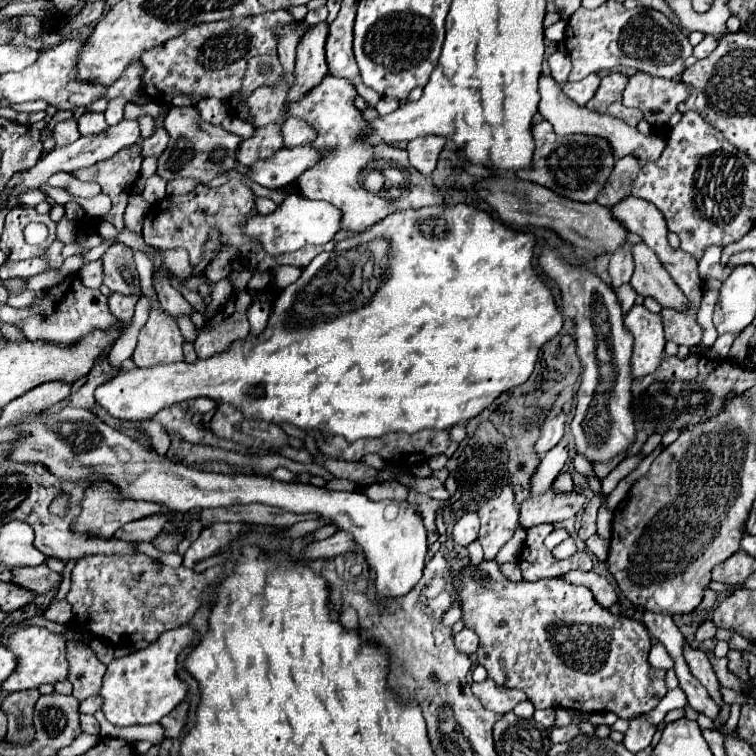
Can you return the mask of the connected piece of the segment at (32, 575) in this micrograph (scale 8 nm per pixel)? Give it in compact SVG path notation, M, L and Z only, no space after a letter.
M36 565L36 567L20 567L14 569L14 579L12 583L32 589L36 593L50 593L60 587L62 575L56 571L50 571L46 565Z

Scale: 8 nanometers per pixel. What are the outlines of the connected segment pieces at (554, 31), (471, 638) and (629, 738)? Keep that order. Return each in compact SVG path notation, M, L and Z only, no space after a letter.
M558 21L558 23L550 25L550 27L546 27L546 39L560 43L564 39L564 25L566 25L564 21Z
M464 627L460 633L454 635L454 643L456 643L456 649L458 649L460 653L472 655L472 653L476 653L476 649L478 649L478 635L476 635L474 631L470 631L470 629Z
M636 719L636 721L630 721L628 731L624 733L624 747L632 753L638 753L642 749L646 749L652 741L652 735L654 735L654 727L642 719Z

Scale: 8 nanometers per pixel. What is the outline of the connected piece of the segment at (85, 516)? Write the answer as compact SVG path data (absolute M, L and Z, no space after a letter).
M96 483L86 489L84 503L82 503L82 515L76 519L76 529L82 533L90 535L100 535L100 537L112 537L116 529L120 529L124 523L142 519L152 513L166 511L166 505L162 503L152 503L152 501L134 501L134 499L122 499L120 489L116 489L112 483Z

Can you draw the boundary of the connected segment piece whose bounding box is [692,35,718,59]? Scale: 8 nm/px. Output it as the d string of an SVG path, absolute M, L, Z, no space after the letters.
M706 35L706 37L704 37L704 39L694 47L694 53L692 53L692 55L694 55L696 59L704 59L704 57L708 57L708 55L716 49L716 45L718 45L718 43L716 43L716 39Z

